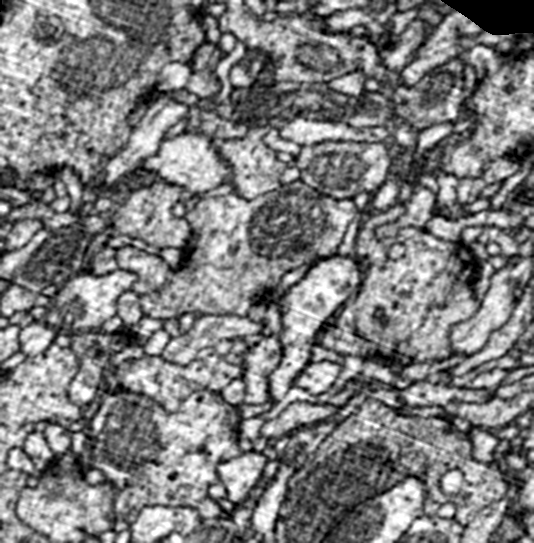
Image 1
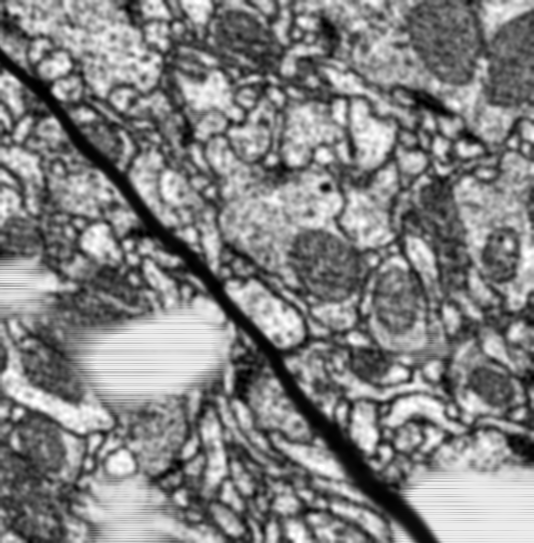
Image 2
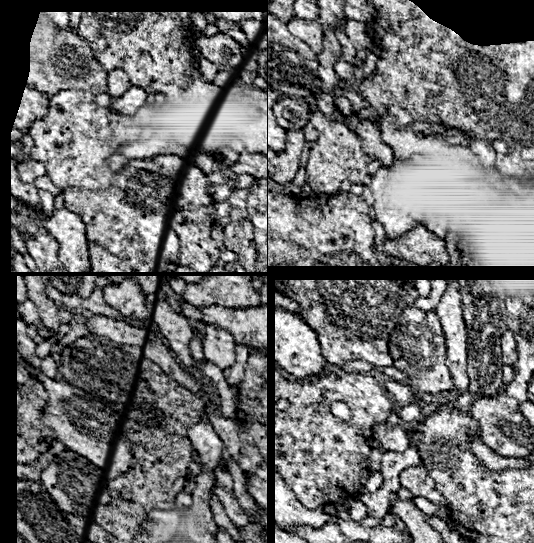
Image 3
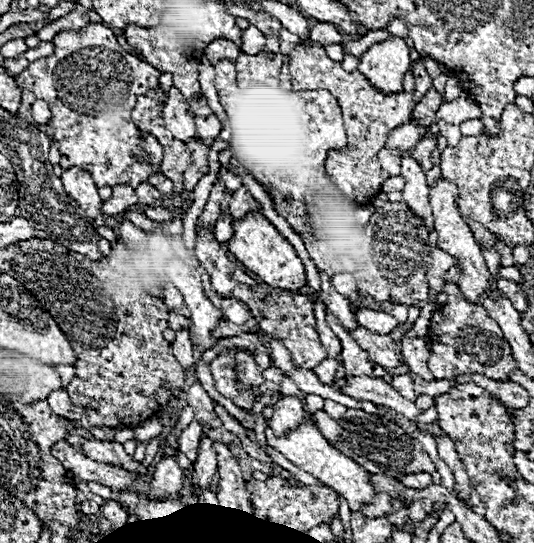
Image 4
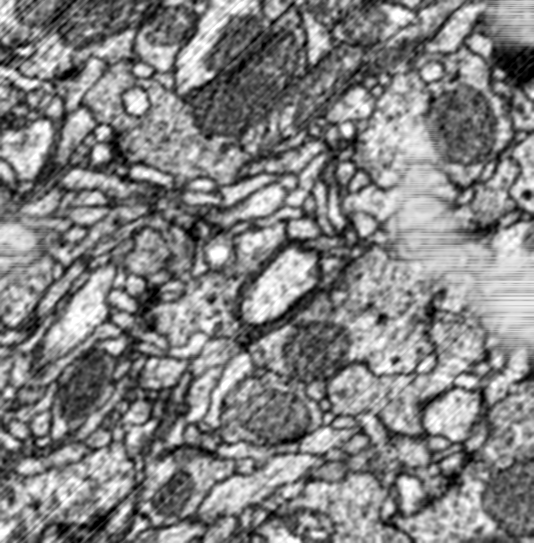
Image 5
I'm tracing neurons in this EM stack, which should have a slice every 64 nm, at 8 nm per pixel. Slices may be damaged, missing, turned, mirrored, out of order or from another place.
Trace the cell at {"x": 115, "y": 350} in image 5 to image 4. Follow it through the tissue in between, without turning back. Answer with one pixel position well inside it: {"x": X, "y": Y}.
{"x": 336, "y": 410}

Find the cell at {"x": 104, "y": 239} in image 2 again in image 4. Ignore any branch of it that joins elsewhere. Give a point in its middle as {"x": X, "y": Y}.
{"x": 77, "y": 183}

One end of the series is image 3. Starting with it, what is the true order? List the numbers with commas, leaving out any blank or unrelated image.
3, 1, 2, 5, 4

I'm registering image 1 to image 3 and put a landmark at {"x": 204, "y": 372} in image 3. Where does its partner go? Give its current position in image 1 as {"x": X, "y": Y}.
{"x": 336, "y": 397}

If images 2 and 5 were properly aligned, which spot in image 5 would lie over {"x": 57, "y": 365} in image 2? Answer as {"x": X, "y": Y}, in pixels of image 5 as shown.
{"x": 238, "y": 47}

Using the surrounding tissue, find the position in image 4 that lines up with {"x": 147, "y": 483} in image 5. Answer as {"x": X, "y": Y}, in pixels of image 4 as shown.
{"x": 469, "y": 372}

